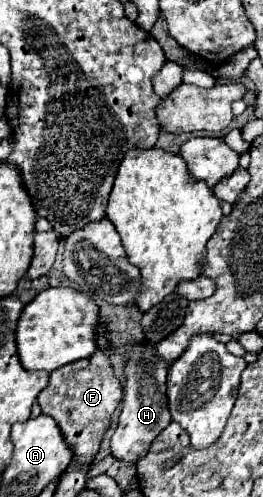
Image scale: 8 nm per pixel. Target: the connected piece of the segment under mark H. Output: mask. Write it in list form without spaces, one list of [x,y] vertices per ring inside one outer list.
[[[148,342],[126,346],[126,352],[130,356],[124,376],[126,376],[126,386],[124,386],[124,410],[120,414],[120,426],[116,428],[112,436],[112,456],[116,460],[122,460],[126,464],[136,464],[148,454],[150,444],[154,438],[172,422],[170,410],[168,410],[168,400],[166,400],[166,374],[168,366],[164,360],[160,360],[154,352],[154,346]]]

